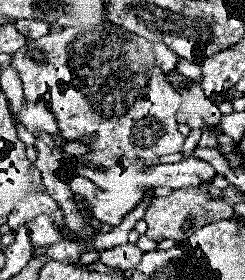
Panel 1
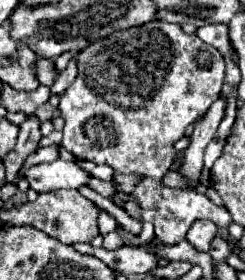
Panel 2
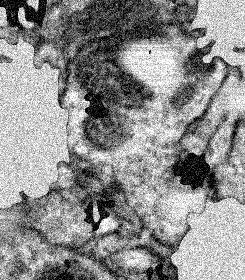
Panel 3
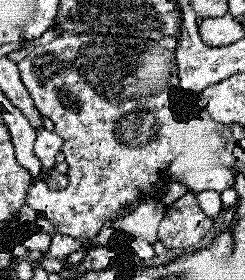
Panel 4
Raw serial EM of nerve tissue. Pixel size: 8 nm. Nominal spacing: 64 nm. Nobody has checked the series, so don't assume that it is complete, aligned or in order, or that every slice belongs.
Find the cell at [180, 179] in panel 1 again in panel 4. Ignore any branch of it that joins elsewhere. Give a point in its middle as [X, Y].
[217, 178]

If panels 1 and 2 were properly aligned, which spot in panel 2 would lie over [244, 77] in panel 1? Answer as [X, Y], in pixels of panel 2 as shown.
[0, 80]

